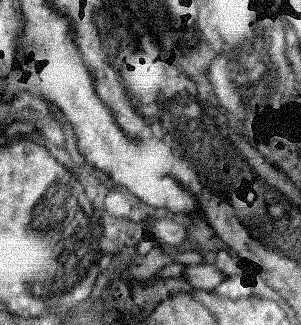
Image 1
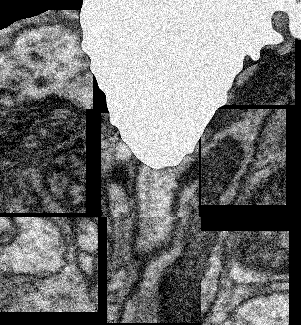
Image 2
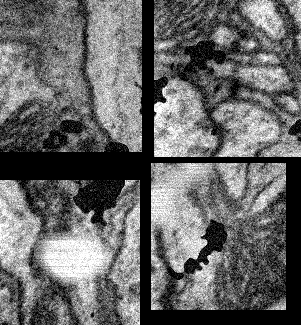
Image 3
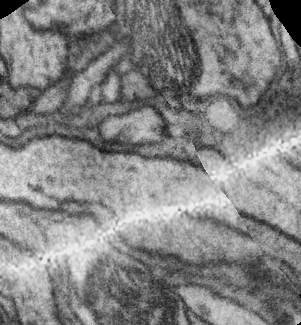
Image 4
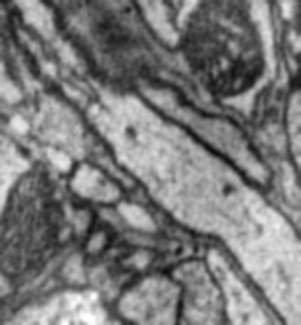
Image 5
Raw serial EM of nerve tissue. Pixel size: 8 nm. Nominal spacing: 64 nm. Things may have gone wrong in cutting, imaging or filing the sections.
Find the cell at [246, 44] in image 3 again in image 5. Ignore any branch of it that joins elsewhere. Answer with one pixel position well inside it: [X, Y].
[96, 243]

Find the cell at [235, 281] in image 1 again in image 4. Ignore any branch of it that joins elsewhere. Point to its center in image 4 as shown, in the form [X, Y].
[49, 101]

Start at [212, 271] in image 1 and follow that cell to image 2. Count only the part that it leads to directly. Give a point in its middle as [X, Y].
[89, 236]

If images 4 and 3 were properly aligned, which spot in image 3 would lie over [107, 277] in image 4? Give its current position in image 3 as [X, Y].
[251, 295]

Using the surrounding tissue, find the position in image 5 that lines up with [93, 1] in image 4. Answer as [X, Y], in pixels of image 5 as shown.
[74, 318]

